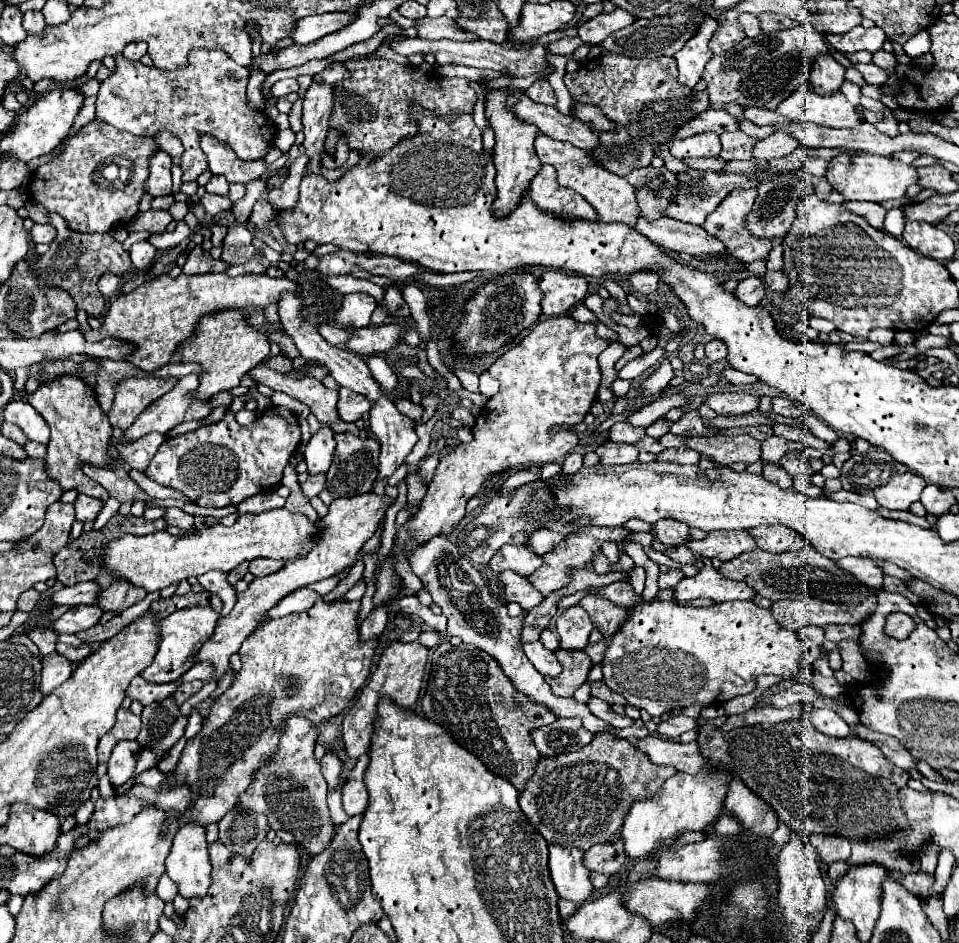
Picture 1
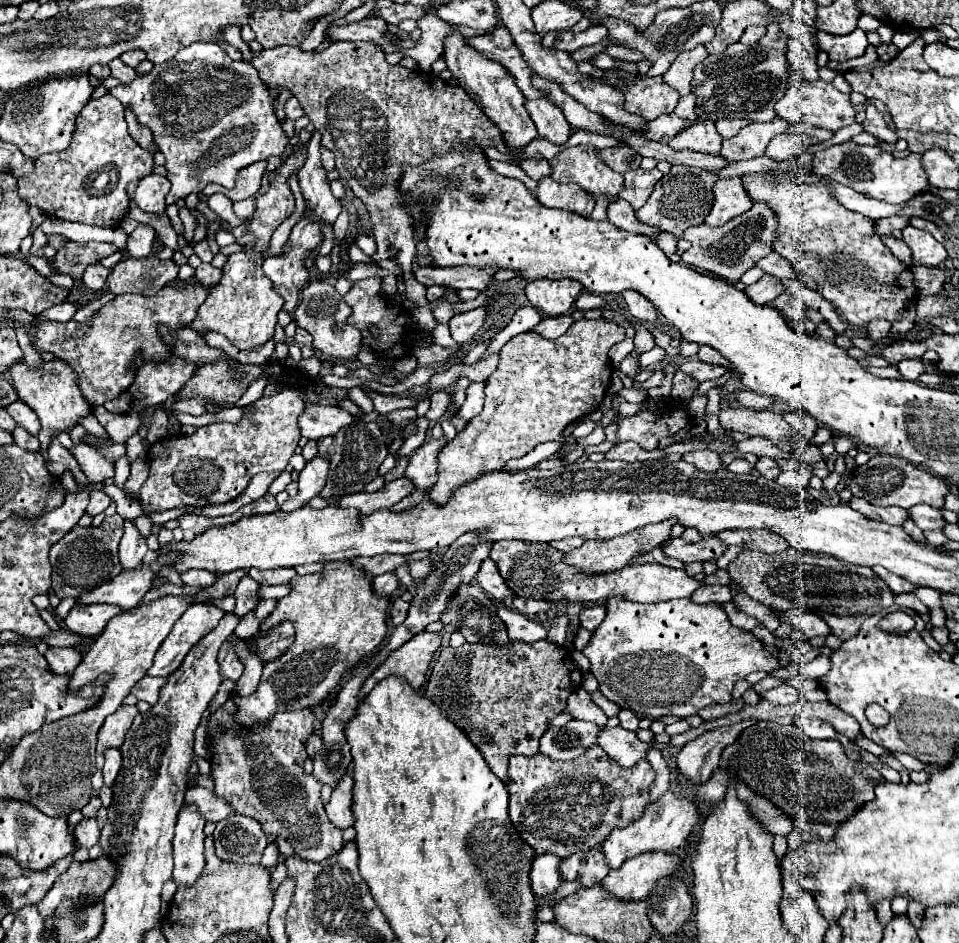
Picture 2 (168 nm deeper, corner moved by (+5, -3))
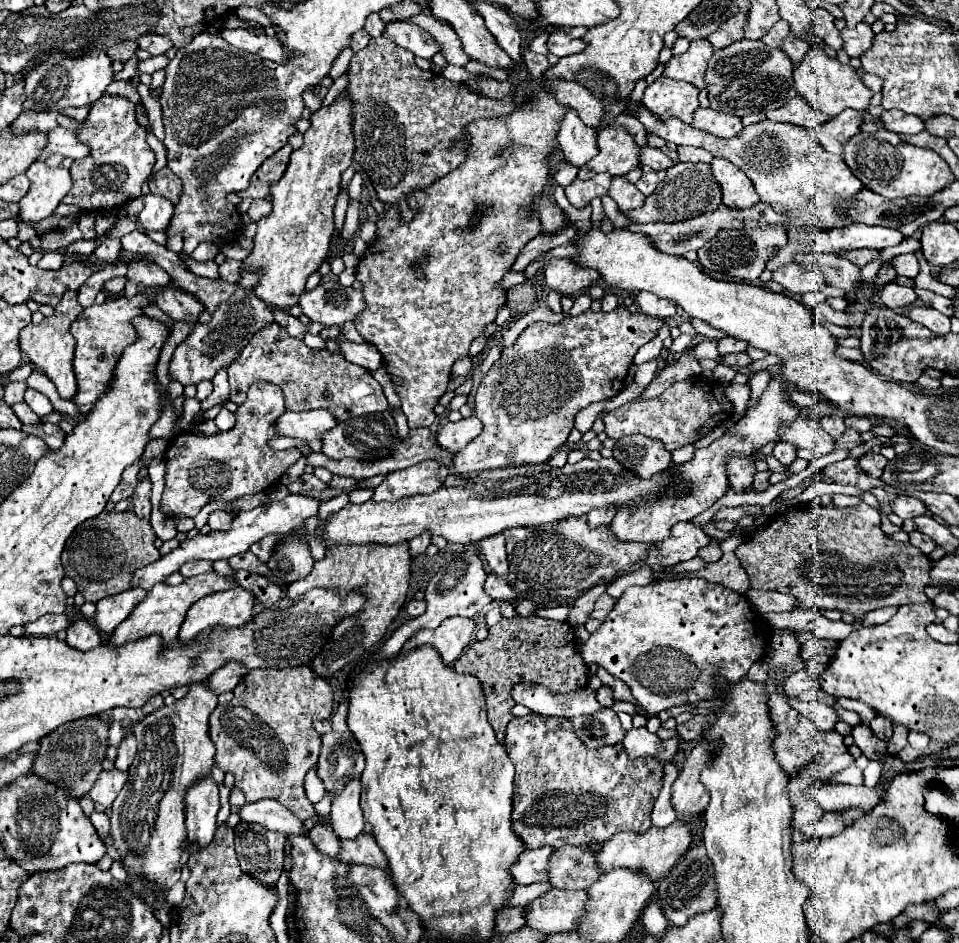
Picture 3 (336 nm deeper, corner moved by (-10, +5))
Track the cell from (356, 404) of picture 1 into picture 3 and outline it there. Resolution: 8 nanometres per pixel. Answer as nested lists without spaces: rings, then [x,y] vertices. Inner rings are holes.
[[[308,410],[308,412],[284,412],[274,430],[278,436],[290,436],[300,440],[316,440],[326,430],[334,428],[338,422],[328,410]]]

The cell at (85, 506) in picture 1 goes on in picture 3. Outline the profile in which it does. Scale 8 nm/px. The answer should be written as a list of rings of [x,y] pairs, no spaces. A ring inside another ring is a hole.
[[[136,462],[124,470],[120,484],[116,486],[116,490],[114,490],[112,496],[110,496],[112,502],[120,502],[120,500],[132,496],[134,488],[136,488],[136,484],[138,484],[138,470],[140,470],[140,466],[138,466]]]

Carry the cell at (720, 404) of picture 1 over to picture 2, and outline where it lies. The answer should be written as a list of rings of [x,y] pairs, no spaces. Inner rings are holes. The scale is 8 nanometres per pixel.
[[[731,406],[725,410],[719,410],[719,422],[725,430],[737,430],[745,432],[749,436],[765,436],[775,444],[783,444],[783,440],[789,438],[793,432],[791,426],[781,418],[781,414],[775,414],[771,410],[753,410],[743,406]]]

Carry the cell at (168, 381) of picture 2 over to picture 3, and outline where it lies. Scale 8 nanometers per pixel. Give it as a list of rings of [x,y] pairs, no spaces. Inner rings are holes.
[[[238,286],[232,298],[228,298],[224,306],[216,308],[210,322],[196,324],[188,340],[176,348],[170,362],[170,378],[180,380],[184,386],[198,384],[202,380],[212,380],[220,368],[228,368],[242,354],[244,346],[248,346],[254,332],[262,330],[272,322],[274,322],[274,316],[268,304],[256,298],[256,294],[252,294],[250,288]]]

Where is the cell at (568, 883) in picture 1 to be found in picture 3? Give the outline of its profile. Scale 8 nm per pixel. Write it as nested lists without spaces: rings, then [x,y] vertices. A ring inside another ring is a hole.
[[[550,846],[544,848],[536,848],[536,850],[524,850],[516,862],[510,866],[510,874],[512,880],[516,884],[534,884],[534,882],[546,882],[548,874],[548,858],[552,854]]]

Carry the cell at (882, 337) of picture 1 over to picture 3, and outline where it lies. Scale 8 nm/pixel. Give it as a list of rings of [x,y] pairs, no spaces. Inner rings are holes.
[[[890,282],[888,286],[882,288],[880,292],[880,300],[886,308],[894,308],[894,310],[902,310],[906,306],[910,306],[916,300],[916,292],[910,286],[900,286],[896,282]]]

